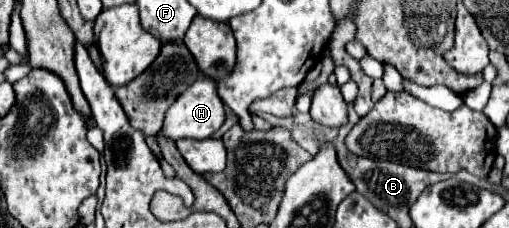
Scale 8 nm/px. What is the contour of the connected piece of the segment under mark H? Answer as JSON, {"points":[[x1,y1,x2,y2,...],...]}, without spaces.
{"points":[[199,78,167,110,161,132,163,132,165,138,169,138,173,142,183,140,183,138,189,138,189,140,205,140,205,138,211,138,221,128,223,122,225,122,225,110,223,110,221,98,217,94,215,82,209,82,209,78]]}

